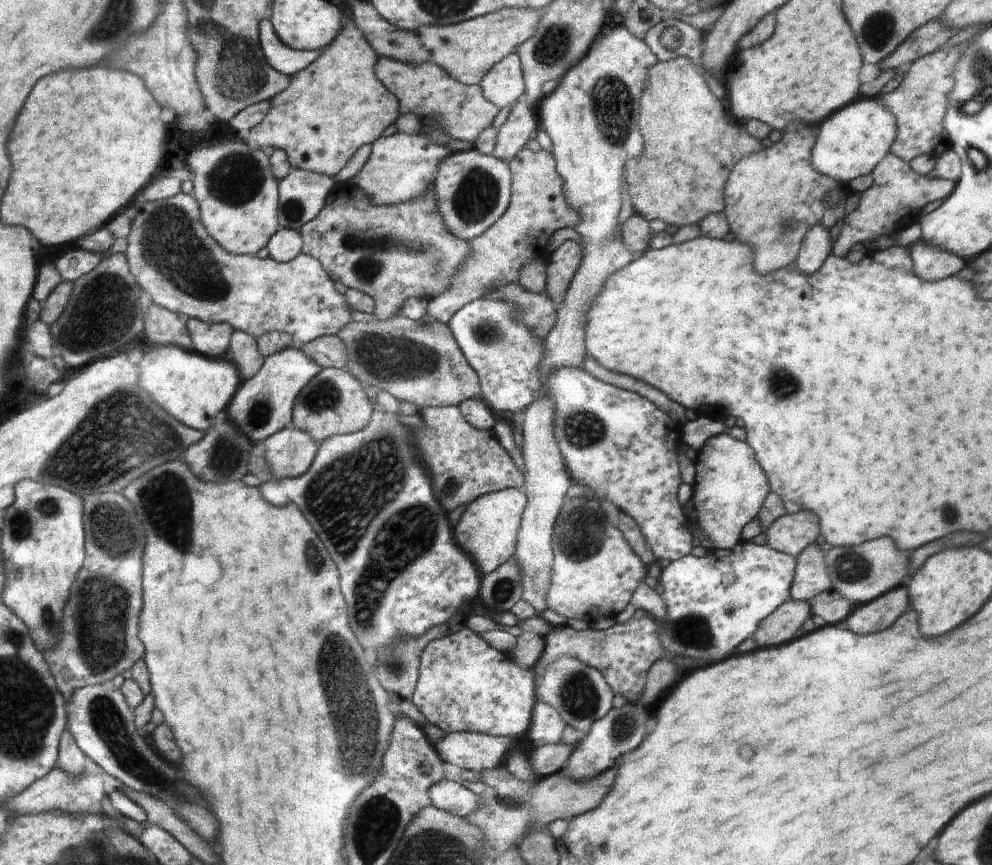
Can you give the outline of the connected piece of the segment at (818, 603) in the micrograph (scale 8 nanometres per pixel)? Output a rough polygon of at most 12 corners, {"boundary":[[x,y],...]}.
{"boundary":[[834,589],[811,599],[826,625],[842,624],[854,605]]}

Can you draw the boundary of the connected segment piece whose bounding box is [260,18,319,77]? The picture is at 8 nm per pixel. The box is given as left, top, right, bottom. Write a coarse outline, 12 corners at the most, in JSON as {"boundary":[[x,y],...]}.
{"boundary":[[270,18],[260,26],[264,56],[289,77],[318,58],[284,44]]}

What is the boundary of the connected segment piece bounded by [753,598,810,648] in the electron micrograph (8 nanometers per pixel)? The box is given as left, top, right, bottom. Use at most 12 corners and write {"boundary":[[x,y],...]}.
{"boundary":[[790,598],[762,621],[758,648],[784,645],[810,618],[808,602]]}

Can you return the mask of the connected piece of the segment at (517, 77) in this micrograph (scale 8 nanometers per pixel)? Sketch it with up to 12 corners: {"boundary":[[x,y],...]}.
{"boundary":[[517,51],[496,63],[479,85],[501,109],[525,94]]}

